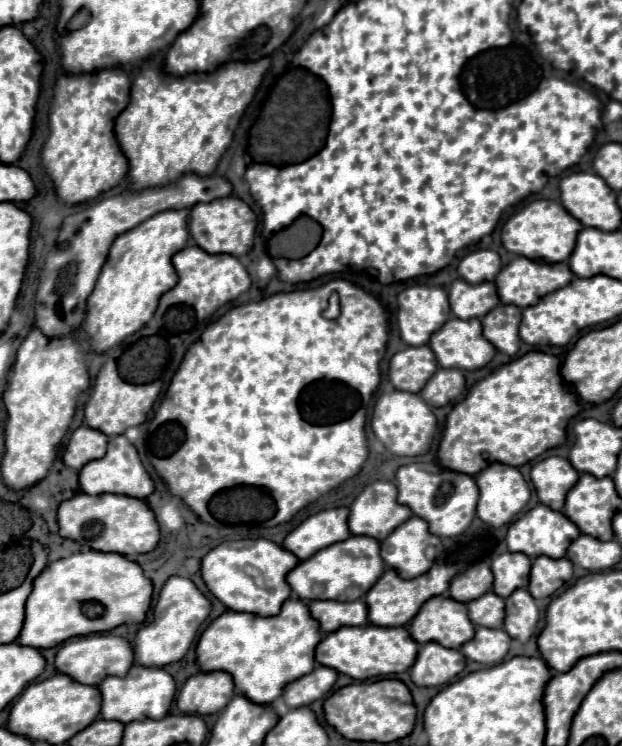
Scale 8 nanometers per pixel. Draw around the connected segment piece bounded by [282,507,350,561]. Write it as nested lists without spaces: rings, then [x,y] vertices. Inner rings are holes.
[[[326,509],[308,517],[292,533],[288,533],[282,547],[292,551],[300,561],[304,561],[316,551],[348,537],[348,509]]]

